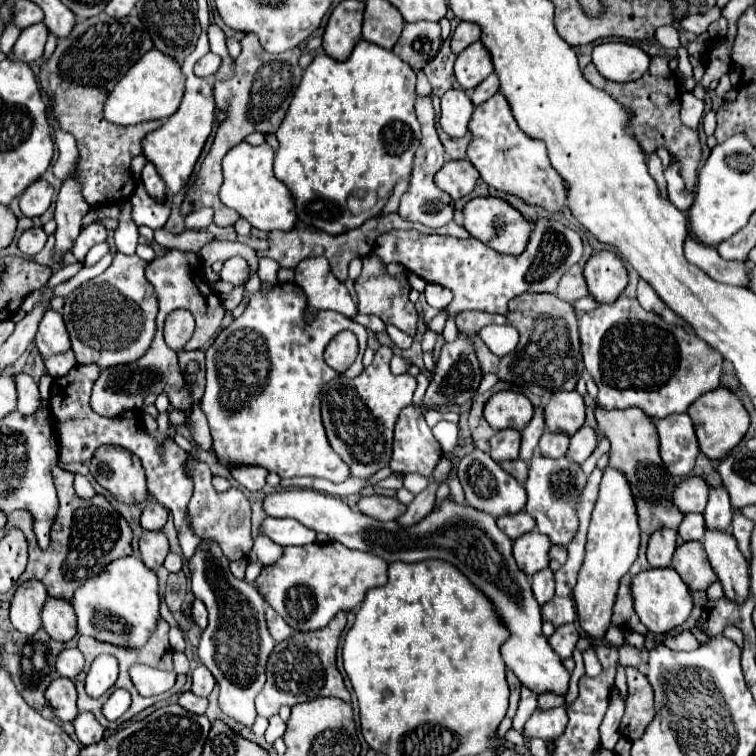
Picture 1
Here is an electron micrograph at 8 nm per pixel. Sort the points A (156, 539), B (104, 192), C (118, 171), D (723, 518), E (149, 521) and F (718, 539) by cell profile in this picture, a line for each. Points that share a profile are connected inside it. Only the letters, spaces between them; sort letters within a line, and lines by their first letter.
A
B C
D
E
F

